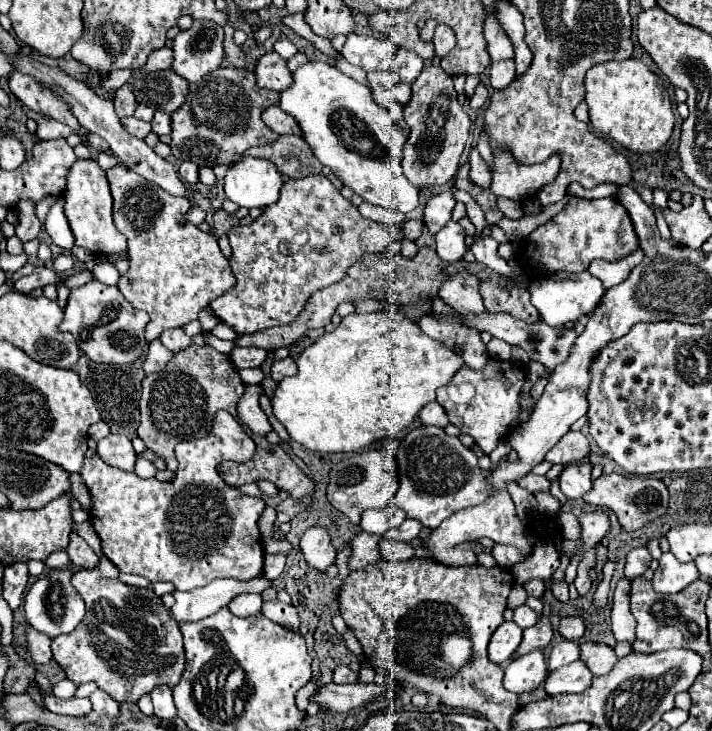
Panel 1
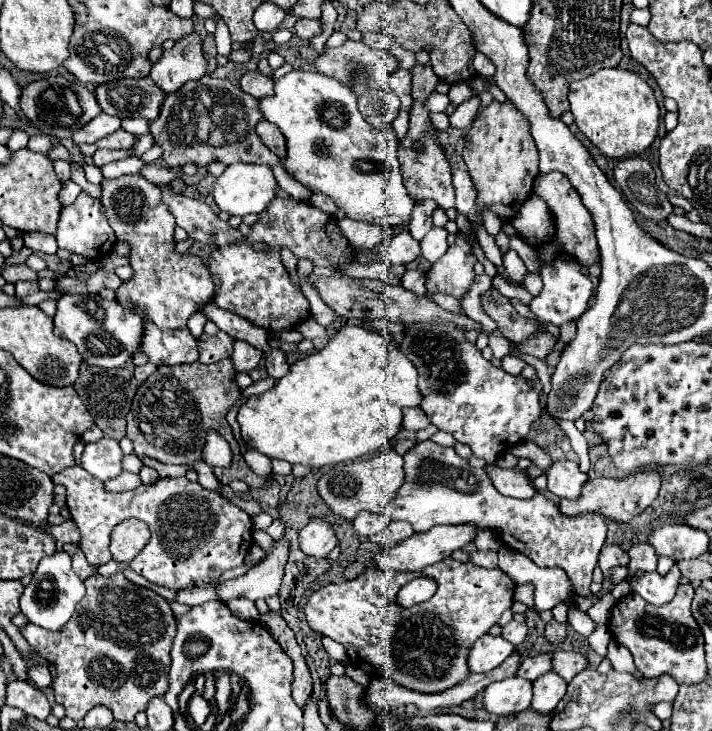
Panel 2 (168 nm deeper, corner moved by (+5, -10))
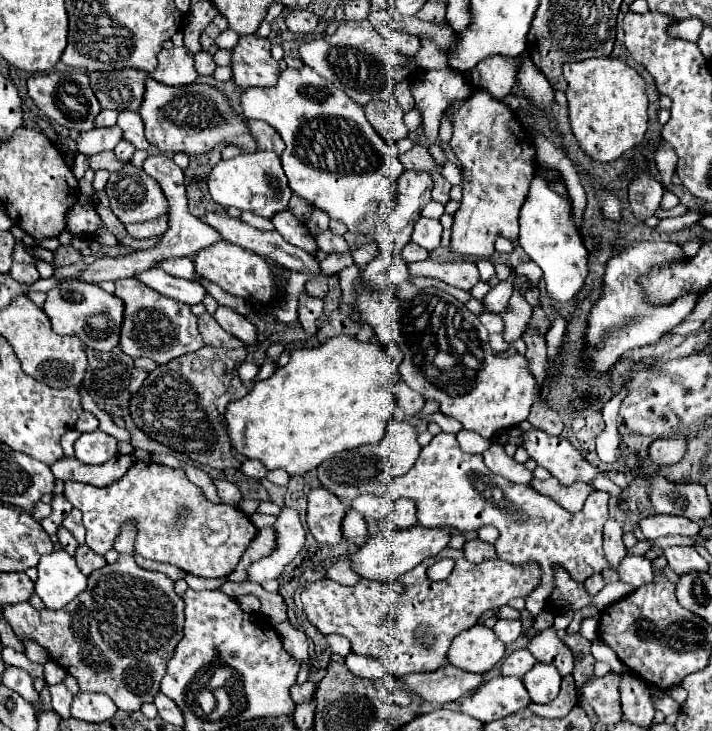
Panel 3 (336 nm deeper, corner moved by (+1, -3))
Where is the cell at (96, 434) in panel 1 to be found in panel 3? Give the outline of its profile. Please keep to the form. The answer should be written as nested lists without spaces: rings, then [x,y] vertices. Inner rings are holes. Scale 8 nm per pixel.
[[[81,413],[79,415],[79,419],[77,419],[77,425],[75,425],[75,429],[77,431],[81,431],[81,433],[89,433],[89,431],[95,431],[99,427],[99,421],[97,421],[97,417],[93,415],[93,413]]]

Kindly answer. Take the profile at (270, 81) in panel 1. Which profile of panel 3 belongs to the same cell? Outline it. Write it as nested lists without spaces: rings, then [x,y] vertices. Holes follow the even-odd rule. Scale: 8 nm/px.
[[[241,35],[231,51],[233,81],[247,87],[273,87],[279,77],[279,63],[271,57],[269,39],[257,35]]]

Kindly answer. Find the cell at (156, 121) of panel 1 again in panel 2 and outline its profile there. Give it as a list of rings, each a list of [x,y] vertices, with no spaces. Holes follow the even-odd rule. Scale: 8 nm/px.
[[[145,134],[145,136],[139,136],[137,138],[137,144],[133,146],[133,150],[135,150],[135,156],[141,156],[141,154],[145,154],[151,146],[155,146],[155,138],[151,136],[151,134]]]

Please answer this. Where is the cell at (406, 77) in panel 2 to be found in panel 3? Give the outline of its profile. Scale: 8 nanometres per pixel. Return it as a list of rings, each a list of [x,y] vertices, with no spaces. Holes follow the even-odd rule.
[[[403,81],[401,85],[393,87],[393,97],[401,105],[403,111],[409,111],[409,109],[415,107],[415,101],[413,101],[413,95],[409,93],[409,83],[407,81]]]

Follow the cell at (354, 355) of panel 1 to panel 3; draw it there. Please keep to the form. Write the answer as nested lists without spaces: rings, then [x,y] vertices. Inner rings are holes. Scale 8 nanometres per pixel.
[[[337,335],[317,349],[299,349],[291,353],[291,361],[285,367],[275,369],[269,379],[255,381],[251,391],[227,405],[227,429],[231,445],[247,459],[257,459],[267,471],[285,469],[291,477],[303,475],[319,467],[325,459],[367,443],[377,443],[385,435],[385,425],[395,411],[395,399],[389,383],[399,379],[397,365],[401,363],[401,351],[383,351],[377,343],[363,343],[347,335]]]

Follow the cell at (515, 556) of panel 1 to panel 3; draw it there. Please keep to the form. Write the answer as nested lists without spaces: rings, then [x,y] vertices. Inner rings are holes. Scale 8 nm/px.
[[[471,539],[463,545],[463,553],[465,553],[467,561],[481,563],[481,561],[487,561],[487,559],[495,557],[495,547],[489,545],[489,543],[483,543],[481,539]]]

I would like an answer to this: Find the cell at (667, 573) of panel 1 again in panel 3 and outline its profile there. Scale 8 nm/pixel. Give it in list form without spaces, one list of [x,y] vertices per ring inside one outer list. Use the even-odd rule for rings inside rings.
[[[637,555],[623,557],[617,567],[617,573],[619,573],[621,581],[625,581],[633,587],[641,587],[653,579],[651,561],[647,561],[645,557],[637,557]]]

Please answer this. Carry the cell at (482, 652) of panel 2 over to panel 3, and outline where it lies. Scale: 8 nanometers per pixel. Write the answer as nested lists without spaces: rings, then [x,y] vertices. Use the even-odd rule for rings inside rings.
[[[473,625],[461,631],[447,651],[447,661],[467,673],[485,673],[505,655],[505,645],[485,625]]]

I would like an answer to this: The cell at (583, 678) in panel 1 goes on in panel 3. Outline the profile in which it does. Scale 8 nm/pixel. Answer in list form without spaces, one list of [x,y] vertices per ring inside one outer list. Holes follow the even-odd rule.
[[[535,663],[523,677],[521,677],[529,697],[533,703],[549,703],[557,697],[561,687],[561,675],[553,665]]]

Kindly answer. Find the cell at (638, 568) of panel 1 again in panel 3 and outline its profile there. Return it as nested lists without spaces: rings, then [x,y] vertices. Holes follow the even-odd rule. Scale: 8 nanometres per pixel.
[[[609,519],[603,529],[603,549],[605,549],[605,557],[609,559],[613,569],[617,567],[617,561],[621,561],[621,557],[627,555],[627,549],[623,545],[621,537],[623,537],[621,525],[617,521]]]

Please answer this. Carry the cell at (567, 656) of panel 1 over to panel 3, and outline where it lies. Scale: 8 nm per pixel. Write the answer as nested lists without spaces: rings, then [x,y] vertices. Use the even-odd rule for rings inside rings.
[[[527,649],[513,651],[509,657],[505,657],[501,665],[501,675],[507,677],[523,677],[537,661],[533,661],[533,655]]]

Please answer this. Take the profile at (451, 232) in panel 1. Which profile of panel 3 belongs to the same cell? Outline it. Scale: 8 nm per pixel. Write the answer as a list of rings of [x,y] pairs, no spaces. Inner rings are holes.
[[[421,217],[415,227],[413,227],[413,235],[411,235],[411,241],[425,247],[427,251],[433,251],[439,247],[441,243],[441,223],[437,219],[427,219],[427,217]]]

